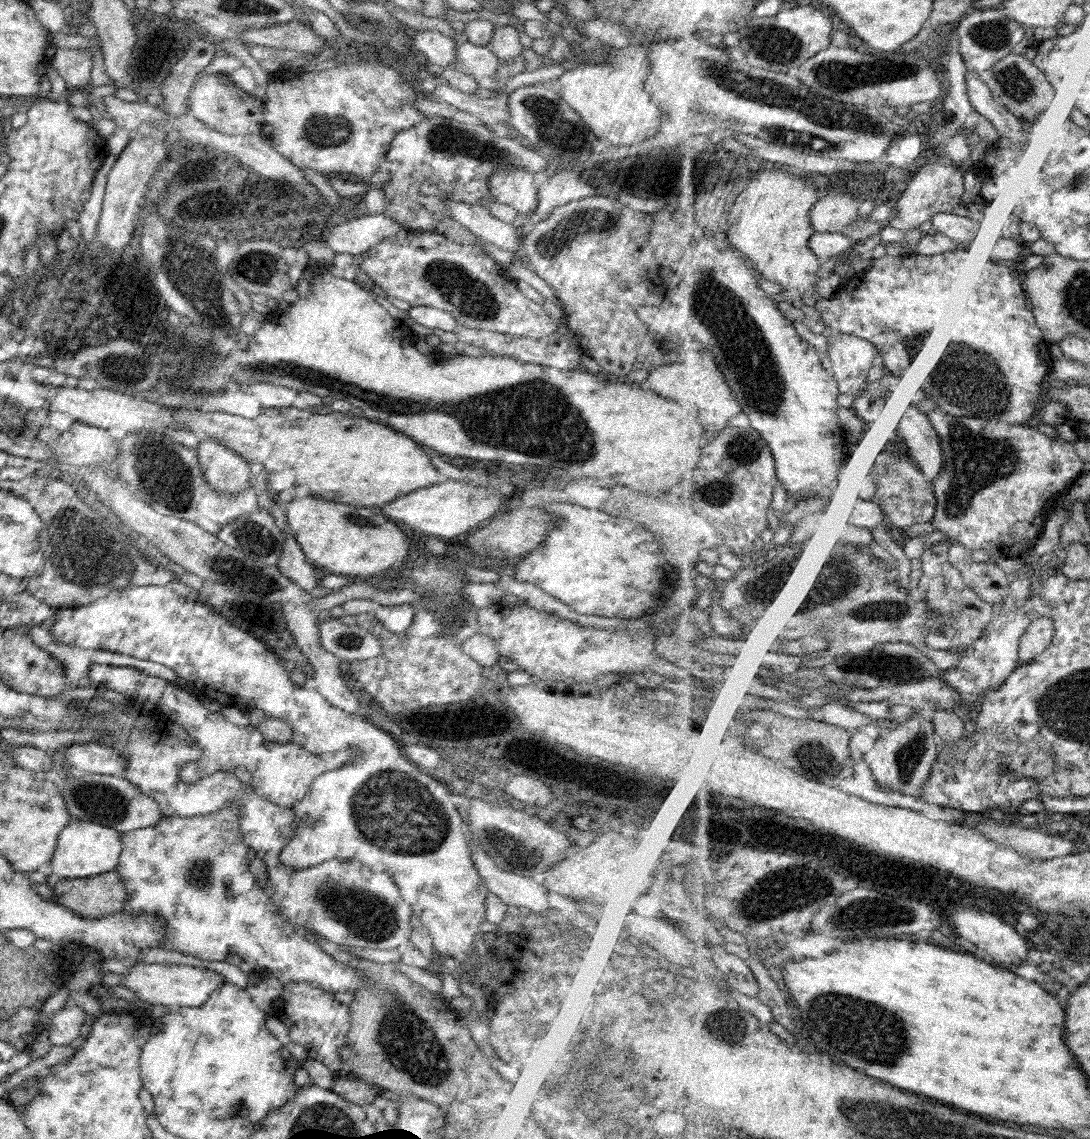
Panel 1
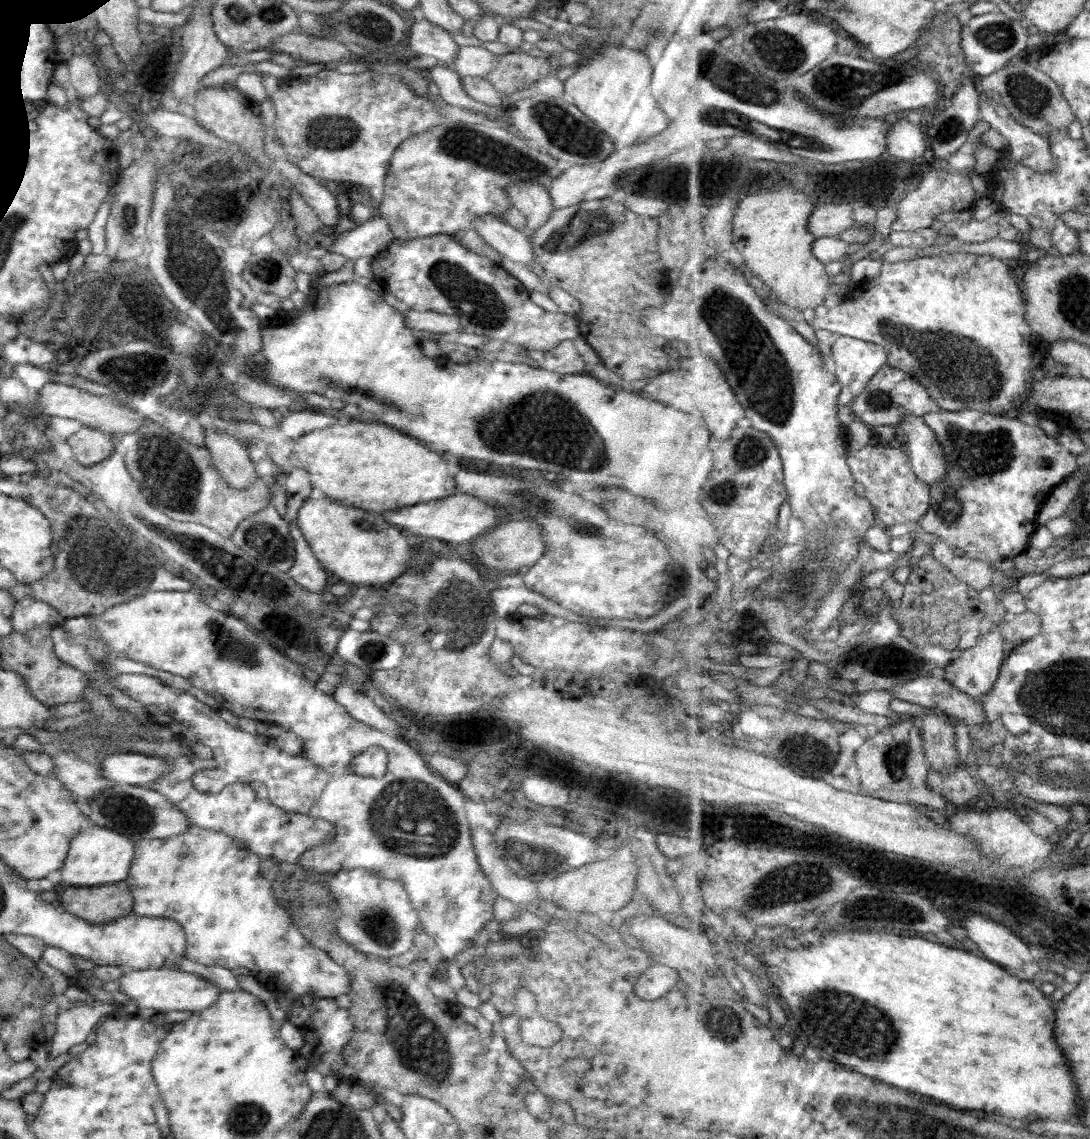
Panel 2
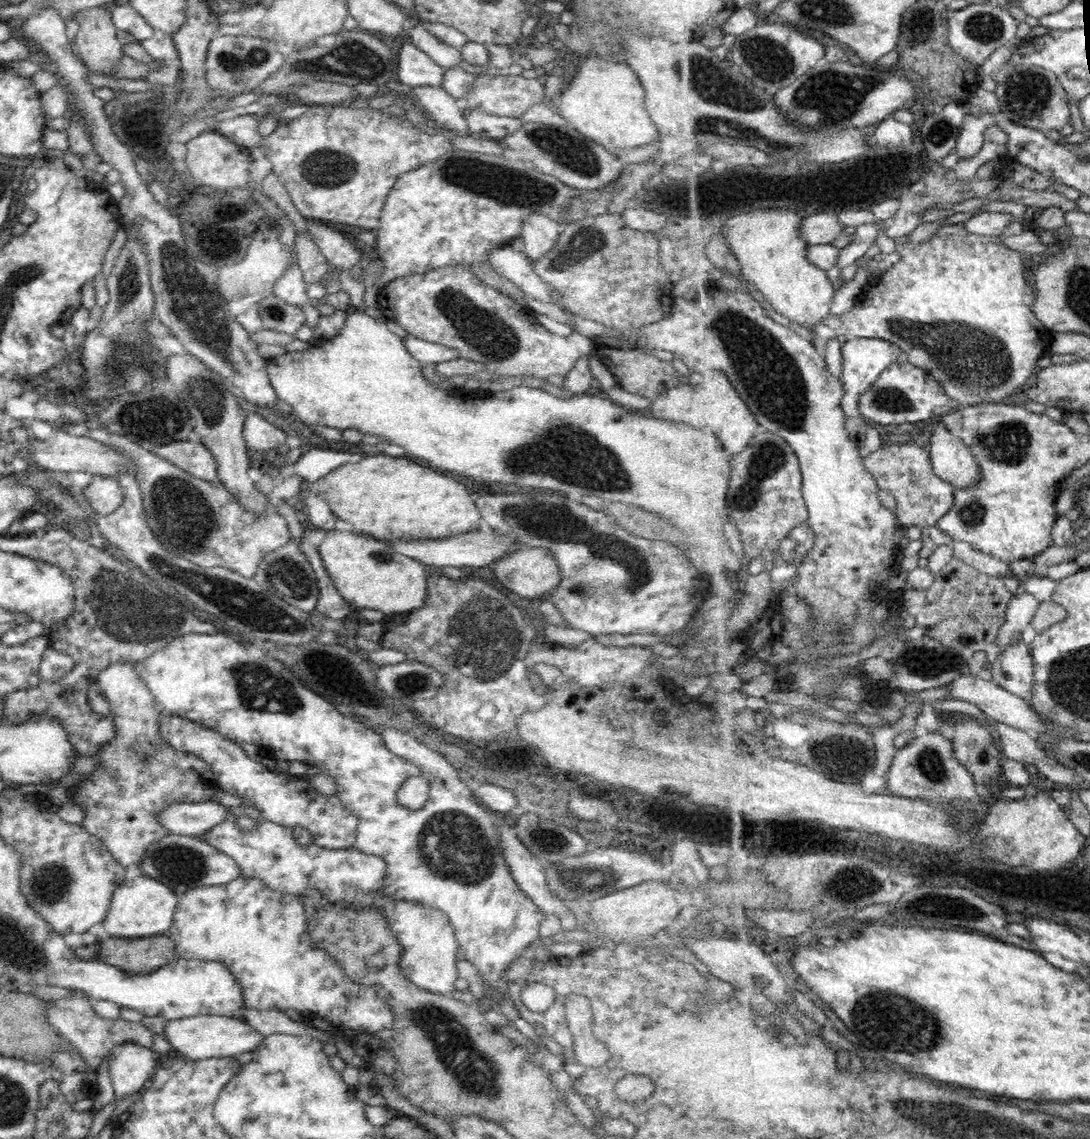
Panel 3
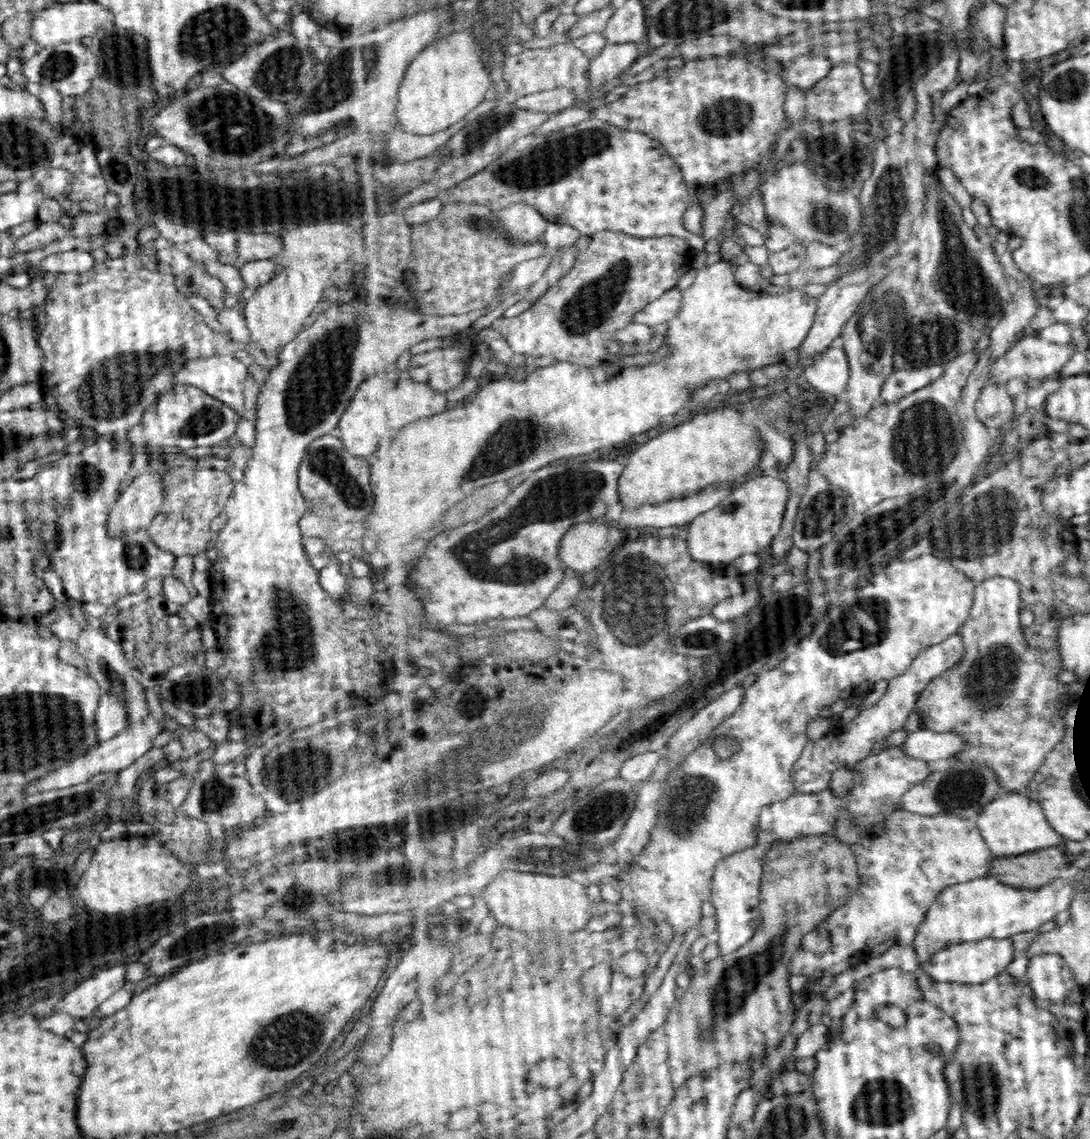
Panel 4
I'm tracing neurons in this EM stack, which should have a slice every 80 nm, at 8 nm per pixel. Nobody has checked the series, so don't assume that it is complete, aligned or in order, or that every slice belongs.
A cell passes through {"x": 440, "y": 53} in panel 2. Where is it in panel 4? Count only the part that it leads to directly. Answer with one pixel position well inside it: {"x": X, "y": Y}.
{"x": 628, "y": 25}

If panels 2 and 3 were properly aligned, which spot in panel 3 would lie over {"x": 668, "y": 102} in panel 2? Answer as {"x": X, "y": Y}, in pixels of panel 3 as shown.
{"x": 662, "y": 116}

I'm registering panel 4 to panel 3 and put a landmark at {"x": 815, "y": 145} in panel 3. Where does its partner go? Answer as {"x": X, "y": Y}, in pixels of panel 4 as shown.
{"x": 240, "y": 161}

